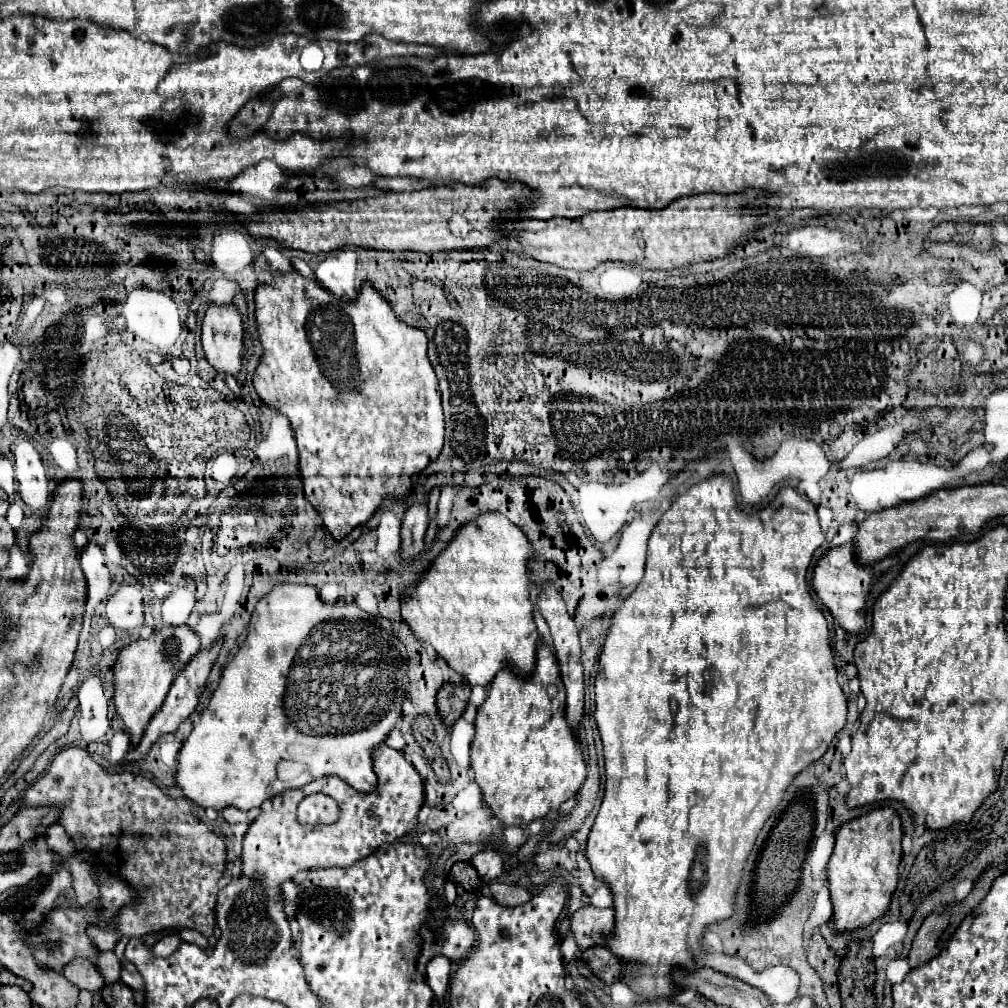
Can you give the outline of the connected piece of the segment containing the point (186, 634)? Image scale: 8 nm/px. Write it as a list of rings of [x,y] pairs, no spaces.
[[[166,628],[156,632],[150,638],[139,639],[132,642],[130,646],[126,646],[120,654],[118,660],[114,664],[114,704],[116,704],[116,712],[120,716],[120,720],[124,722],[124,730],[130,734],[130,744],[136,746],[144,734],[144,730],[148,728],[148,722],[152,720],[152,716],[160,710],[160,706],[166,700],[166,694],[176,678],[176,674],[192,660],[192,656],[196,656],[200,650],[200,638],[190,630],[190,628]]]

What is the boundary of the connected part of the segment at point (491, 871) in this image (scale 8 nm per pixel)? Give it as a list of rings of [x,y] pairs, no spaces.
[[[486,848],[486,850],[478,852],[472,858],[472,864],[484,882],[496,880],[504,872],[504,856],[500,850],[494,850],[494,848]]]

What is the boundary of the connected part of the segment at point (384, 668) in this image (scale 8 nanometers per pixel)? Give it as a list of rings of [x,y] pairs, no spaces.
[[[278,582],[270,594],[266,594],[254,608],[248,636],[244,644],[238,648],[230,664],[222,672],[222,680],[212,694],[206,710],[200,714],[200,722],[194,726],[190,736],[186,738],[180,756],[178,756],[178,776],[176,782],[184,790],[184,796],[192,802],[208,808],[214,806],[216,810],[226,806],[236,806],[240,810],[250,810],[254,806],[260,806],[264,800],[274,798],[276,794],[284,790],[296,790],[300,786],[306,786],[308,782],[322,778],[322,776],[340,776],[344,782],[348,782],[354,790],[360,792],[372,792],[378,786],[378,778],[372,766],[372,754],[374,748],[380,746],[396,722],[402,716],[402,702],[408,694],[406,690],[406,666],[400,658],[400,652],[392,642],[388,642],[388,634],[380,634],[380,624],[368,616],[356,602],[344,602],[338,600],[334,604],[328,604],[320,598],[318,590],[308,584],[294,584],[294,582]]]

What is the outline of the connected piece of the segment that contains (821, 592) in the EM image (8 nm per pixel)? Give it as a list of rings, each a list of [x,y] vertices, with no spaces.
[[[853,540],[830,550],[821,557],[814,568],[812,586],[818,594],[818,598],[824,602],[824,606],[830,610],[834,620],[848,632],[848,634],[860,634],[866,628],[864,622],[864,602],[873,584],[873,577],[864,566],[858,564],[855,559]]]

